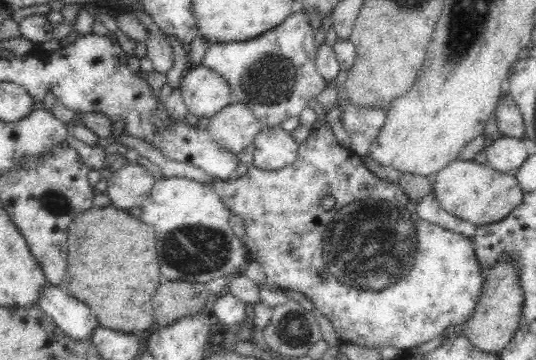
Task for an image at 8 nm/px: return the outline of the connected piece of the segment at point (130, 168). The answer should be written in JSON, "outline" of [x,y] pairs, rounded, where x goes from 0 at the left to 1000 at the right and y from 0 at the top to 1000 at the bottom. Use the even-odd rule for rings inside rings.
{"outline":[[[237,453],[200,494],[200,544],[205,567],[228,583],[265,572],[278,550],[291,500],[269,461]]]}

